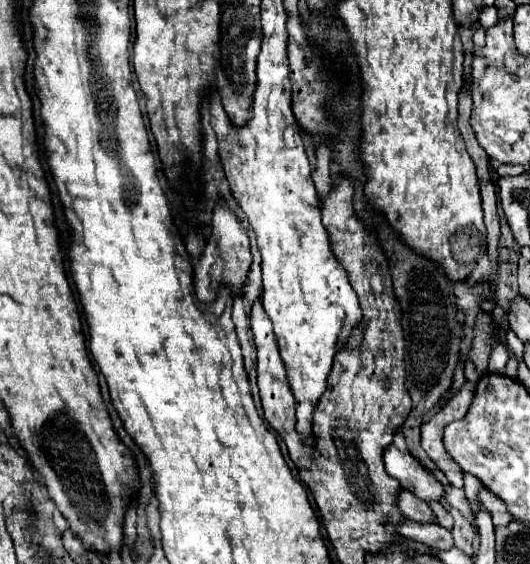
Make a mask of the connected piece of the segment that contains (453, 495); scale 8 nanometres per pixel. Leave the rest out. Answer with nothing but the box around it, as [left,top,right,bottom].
[444,485,472,521]

